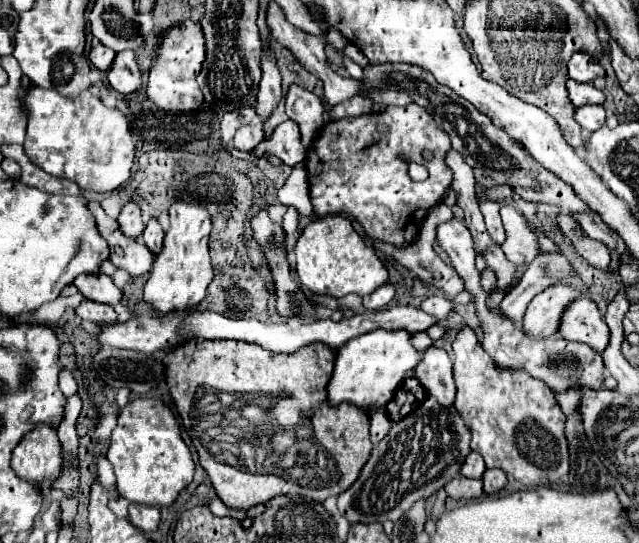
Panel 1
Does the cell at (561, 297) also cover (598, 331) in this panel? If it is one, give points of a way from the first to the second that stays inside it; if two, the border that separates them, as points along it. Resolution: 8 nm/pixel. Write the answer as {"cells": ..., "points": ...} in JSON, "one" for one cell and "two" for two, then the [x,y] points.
{"cells":"two","points":[[557,335],[563,311],[570,306],[575,297],[578,297],[578,291],[569,287],[564,282]]}

